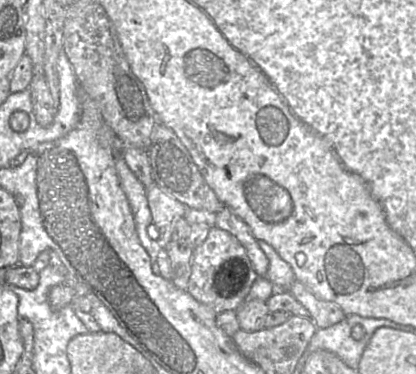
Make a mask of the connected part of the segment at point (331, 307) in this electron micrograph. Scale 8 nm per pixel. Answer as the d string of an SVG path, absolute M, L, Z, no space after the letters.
M297 280L291 284L288 292L308 310L317 328L330 327L346 317L346 314L338 305L331 301L319 299Z

